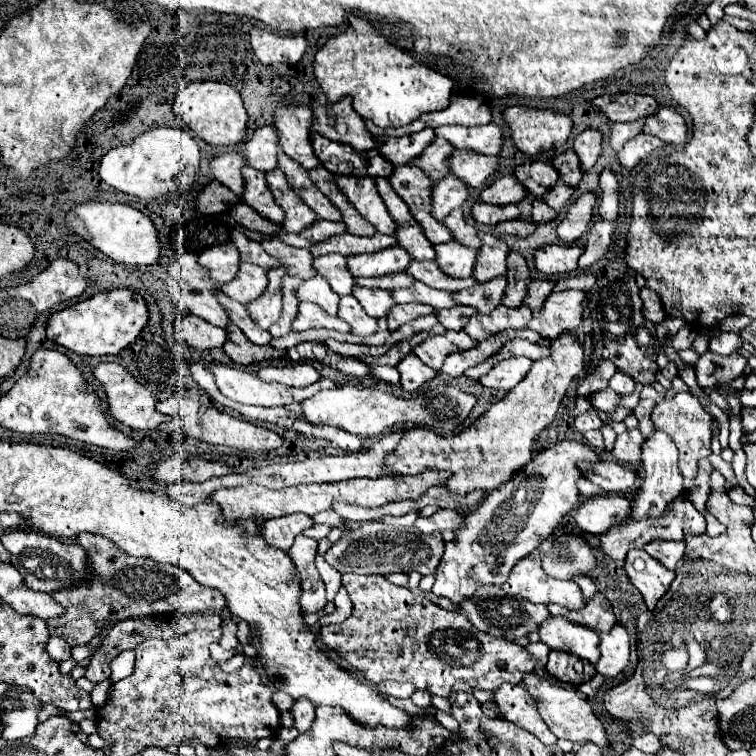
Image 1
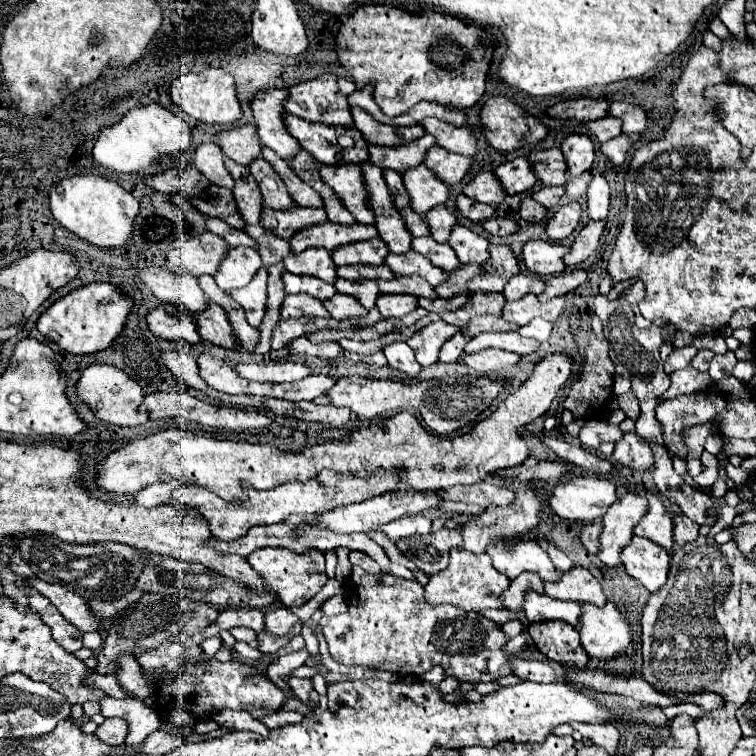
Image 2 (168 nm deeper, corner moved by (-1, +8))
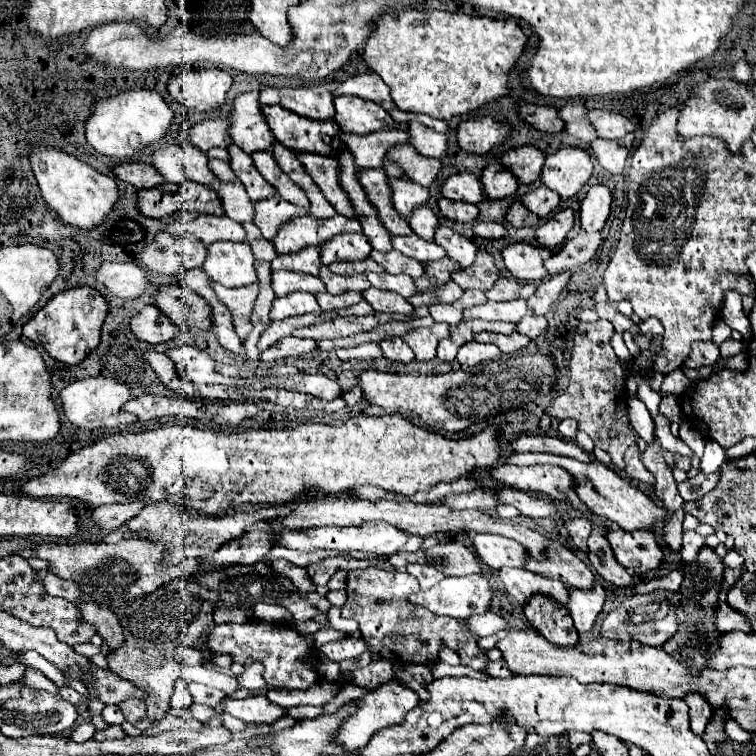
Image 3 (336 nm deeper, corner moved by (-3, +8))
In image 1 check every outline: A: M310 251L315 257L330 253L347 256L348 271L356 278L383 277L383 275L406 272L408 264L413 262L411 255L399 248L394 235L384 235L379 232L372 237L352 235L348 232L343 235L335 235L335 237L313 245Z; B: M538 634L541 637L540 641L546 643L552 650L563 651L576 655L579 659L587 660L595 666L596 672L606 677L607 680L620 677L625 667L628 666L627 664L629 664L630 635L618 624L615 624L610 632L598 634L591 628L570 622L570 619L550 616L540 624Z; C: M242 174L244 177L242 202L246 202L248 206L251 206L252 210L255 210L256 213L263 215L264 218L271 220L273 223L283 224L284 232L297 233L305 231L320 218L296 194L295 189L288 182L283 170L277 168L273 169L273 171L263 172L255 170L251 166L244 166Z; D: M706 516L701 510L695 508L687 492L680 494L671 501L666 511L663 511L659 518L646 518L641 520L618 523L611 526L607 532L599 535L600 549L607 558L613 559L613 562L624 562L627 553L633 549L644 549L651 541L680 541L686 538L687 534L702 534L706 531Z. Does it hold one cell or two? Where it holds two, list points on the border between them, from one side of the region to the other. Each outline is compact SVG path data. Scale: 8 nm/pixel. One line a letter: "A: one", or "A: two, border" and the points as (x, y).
A: two, border (397, 246), (389, 246), (374, 252), (352, 254), (347, 257)
B: two, border (599, 634), (599, 655), (594, 665)
C: two, border (266, 172), (263, 177), (267, 187), (274, 200), (282, 208), (284, 214), (282, 223)
D: one

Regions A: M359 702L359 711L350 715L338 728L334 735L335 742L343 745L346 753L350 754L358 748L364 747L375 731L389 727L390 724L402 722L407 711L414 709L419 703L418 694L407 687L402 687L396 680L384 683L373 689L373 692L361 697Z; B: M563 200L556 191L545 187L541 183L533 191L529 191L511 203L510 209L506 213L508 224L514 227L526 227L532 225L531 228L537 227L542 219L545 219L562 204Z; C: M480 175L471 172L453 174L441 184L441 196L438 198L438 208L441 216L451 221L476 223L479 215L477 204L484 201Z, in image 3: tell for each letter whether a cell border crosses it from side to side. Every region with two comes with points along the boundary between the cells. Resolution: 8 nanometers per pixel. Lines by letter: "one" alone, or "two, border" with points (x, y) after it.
A: one
B: two, border (519, 200), (530, 210), (541, 219)
C: two, border (441, 196), (452, 200), (471, 202), (476, 205)

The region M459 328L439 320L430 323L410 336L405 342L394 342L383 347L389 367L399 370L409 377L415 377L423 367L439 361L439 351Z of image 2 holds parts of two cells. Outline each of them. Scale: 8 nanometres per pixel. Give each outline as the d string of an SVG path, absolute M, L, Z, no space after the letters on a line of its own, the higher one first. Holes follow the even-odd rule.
M439 320L430 323L410 336L405 342L414 350L415 359L422 367L432 366L439 361L439 351L459 328Z
M394 342L383 347L389 367L399 370L409 377L415 377L423 369L415 359L414 350L406 342Z

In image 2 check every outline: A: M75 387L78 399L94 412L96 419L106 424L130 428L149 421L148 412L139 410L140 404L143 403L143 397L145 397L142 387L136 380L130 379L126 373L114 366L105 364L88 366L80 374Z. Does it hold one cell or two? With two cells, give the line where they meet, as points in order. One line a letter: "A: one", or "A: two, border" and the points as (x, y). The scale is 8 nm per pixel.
A: one

